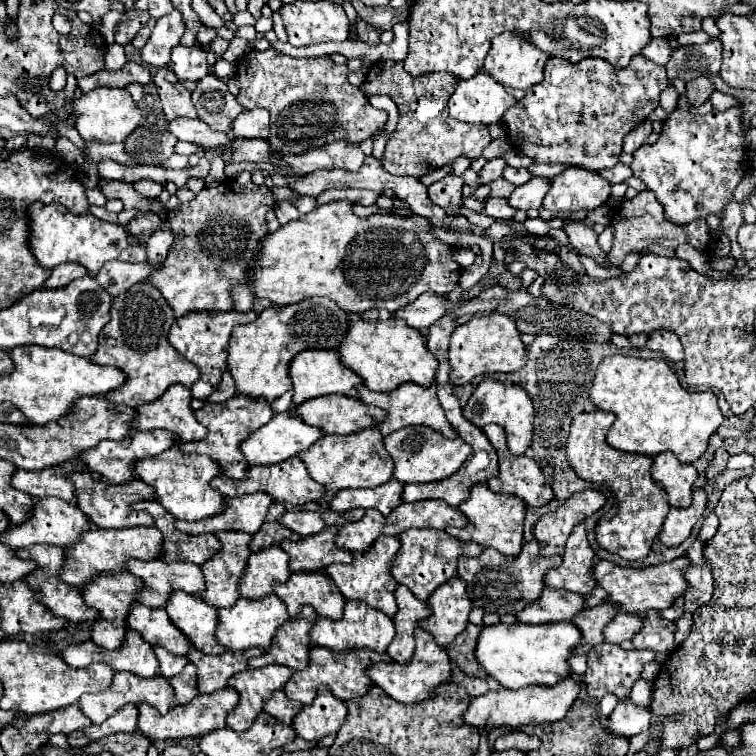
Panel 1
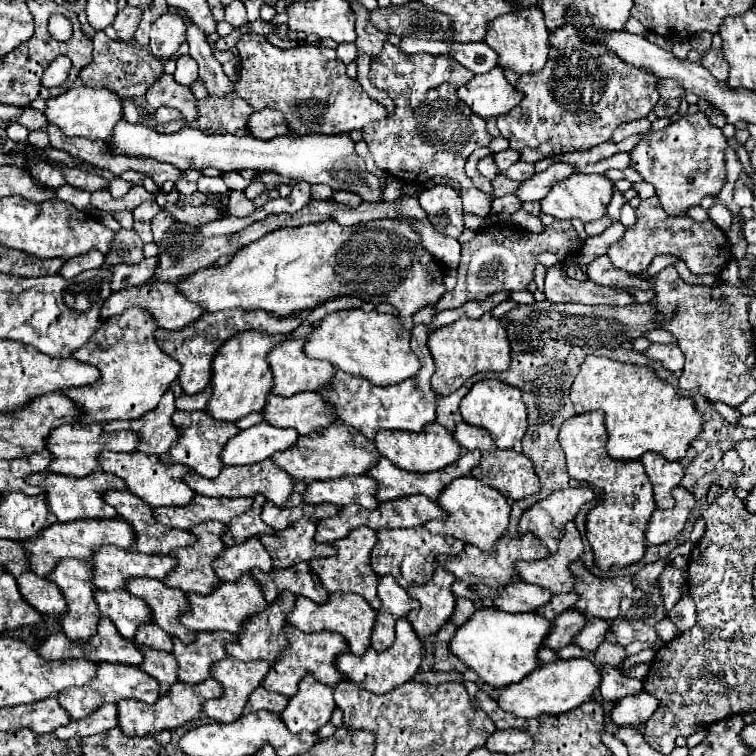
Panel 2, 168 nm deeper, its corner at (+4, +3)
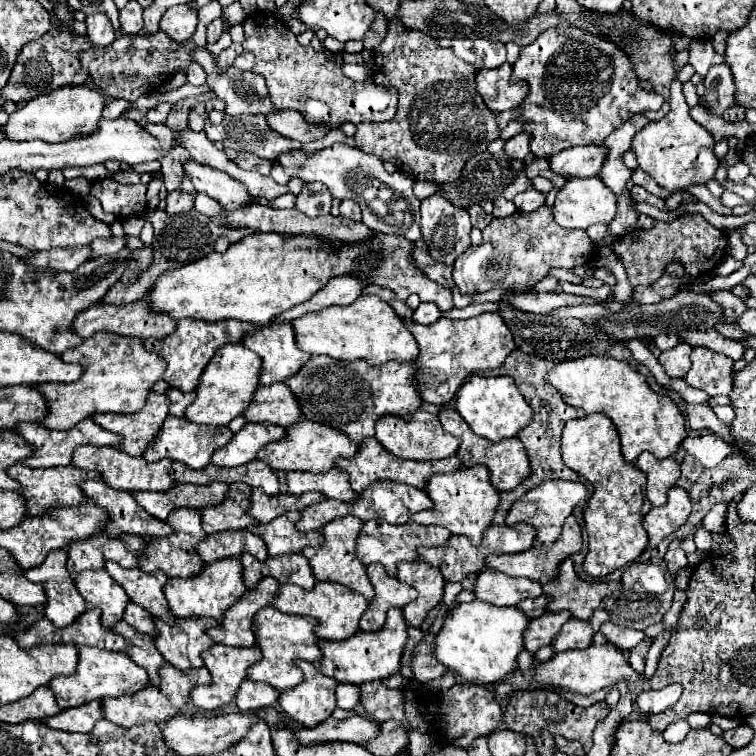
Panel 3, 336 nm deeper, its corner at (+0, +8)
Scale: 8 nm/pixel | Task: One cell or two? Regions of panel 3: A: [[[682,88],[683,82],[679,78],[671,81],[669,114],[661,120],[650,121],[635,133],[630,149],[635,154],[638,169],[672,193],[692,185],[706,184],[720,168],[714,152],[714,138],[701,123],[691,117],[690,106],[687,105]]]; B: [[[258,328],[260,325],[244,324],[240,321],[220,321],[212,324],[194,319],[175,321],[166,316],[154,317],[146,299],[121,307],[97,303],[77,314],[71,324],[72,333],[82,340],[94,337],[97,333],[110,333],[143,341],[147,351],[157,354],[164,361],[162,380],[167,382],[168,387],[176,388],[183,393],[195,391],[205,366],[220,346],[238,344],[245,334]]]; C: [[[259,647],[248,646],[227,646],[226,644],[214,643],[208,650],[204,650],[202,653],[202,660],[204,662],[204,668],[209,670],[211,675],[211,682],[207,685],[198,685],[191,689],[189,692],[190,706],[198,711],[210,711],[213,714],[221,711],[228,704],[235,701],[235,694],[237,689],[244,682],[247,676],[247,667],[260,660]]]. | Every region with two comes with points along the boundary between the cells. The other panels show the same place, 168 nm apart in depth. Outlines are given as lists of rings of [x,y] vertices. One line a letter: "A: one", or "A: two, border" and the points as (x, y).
A: one
B: two, border (176, 321), (174, 328), (164, 337), (158, 339), (149, 337), (143, 341)
C: one

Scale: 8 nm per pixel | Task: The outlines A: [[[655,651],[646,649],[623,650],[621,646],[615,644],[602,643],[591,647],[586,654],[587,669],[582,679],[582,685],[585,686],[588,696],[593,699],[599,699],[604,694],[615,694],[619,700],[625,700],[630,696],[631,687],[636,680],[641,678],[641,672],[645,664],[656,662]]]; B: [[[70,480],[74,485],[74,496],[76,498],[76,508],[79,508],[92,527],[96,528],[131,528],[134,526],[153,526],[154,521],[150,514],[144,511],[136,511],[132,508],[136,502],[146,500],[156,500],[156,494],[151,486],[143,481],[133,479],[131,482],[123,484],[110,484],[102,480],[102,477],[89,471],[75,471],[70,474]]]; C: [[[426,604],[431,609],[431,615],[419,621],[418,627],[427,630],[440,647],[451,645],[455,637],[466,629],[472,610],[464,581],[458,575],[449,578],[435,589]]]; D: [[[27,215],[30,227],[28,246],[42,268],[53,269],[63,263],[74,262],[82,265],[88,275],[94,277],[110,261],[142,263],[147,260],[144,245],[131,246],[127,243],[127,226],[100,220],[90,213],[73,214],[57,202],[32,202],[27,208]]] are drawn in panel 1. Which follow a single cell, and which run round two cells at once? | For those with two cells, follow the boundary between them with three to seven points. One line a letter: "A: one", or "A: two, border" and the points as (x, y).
A: one
B: one
C: one
D: one

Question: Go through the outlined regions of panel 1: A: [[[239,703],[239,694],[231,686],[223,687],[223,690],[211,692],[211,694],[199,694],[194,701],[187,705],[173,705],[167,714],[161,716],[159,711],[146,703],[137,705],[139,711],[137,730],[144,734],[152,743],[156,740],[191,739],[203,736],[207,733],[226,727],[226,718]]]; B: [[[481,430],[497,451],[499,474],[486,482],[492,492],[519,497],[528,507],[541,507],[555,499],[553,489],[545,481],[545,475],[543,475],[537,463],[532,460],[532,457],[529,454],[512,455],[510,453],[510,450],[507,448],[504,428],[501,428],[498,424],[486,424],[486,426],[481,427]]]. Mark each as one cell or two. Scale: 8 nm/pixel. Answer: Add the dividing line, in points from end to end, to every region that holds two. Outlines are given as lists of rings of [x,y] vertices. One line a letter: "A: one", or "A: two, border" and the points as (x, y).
A: one
B: one

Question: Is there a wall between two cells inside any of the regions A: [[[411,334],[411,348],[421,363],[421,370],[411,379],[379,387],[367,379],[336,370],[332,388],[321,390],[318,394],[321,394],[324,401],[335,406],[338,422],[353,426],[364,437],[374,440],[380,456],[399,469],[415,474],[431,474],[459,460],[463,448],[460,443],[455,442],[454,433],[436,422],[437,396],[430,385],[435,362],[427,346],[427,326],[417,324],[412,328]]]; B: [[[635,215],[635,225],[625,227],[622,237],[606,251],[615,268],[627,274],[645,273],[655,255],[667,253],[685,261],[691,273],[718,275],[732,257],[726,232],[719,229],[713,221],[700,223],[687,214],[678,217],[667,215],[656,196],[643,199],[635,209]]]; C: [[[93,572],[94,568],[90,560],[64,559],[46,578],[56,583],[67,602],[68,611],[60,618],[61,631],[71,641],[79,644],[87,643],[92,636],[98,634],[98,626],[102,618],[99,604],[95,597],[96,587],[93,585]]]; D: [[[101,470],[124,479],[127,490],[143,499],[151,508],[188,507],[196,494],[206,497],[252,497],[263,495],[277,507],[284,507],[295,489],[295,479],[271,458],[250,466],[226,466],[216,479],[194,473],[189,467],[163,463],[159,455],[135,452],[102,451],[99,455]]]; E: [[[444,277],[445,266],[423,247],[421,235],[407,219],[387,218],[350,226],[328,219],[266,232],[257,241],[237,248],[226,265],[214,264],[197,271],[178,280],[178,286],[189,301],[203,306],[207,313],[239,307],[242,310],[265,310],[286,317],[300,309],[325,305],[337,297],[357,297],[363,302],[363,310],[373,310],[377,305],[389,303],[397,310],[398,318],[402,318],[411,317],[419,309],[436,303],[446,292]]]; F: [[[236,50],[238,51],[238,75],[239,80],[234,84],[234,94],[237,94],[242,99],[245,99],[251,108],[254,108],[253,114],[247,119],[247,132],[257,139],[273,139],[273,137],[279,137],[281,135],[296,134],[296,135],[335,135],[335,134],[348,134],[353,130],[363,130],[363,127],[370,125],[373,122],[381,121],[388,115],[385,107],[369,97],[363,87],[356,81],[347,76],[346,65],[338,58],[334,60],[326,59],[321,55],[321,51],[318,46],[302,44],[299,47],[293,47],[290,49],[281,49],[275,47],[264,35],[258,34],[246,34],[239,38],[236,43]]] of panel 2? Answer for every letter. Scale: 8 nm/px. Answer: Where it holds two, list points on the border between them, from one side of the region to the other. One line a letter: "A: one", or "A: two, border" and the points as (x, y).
A: two, border (435, 422), (420, 432), (402, 429), (381, 429), (374, 436), (374, 440)
B: one
C: one
D: two, border (191, 470), (183, 478), (195, 494)
E: one
F: two, border (254, 110), (263, 107), (277, 109), (283, 115), (290, 133)

